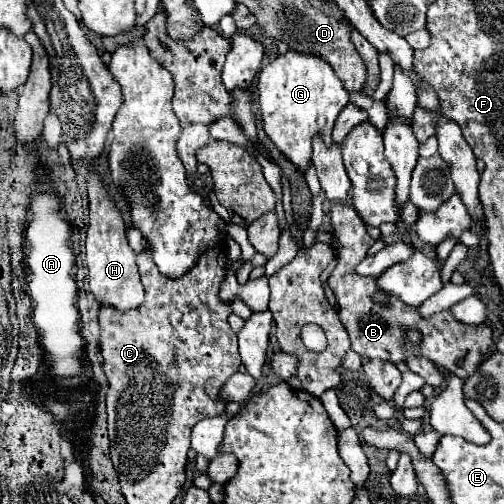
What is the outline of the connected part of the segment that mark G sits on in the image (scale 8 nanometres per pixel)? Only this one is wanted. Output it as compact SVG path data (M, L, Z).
M293 50L277 56L261 70L257 92L261 124L267 138L305 176L311 164L313 136L321 134L325 146L333 144L331 130L339 112L349 104L349 94L345 94L341 80L325 60L311 54L295 54Z

